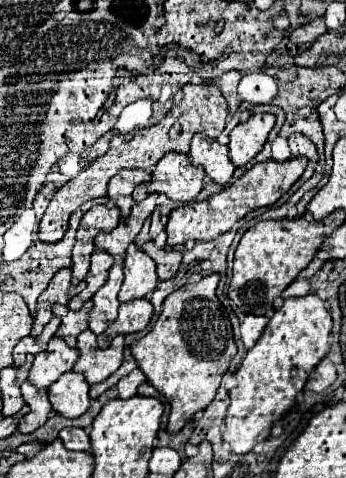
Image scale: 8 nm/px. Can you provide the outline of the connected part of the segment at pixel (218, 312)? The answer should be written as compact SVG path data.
M204 276L196 284L186 284L174 290L162 304L162 312L152 330L132 342L132 354L146 380L170 402L168 432L180 432L194 412L204 410L220 386L222 374L236 356L230 318L216 298L220 276Z

